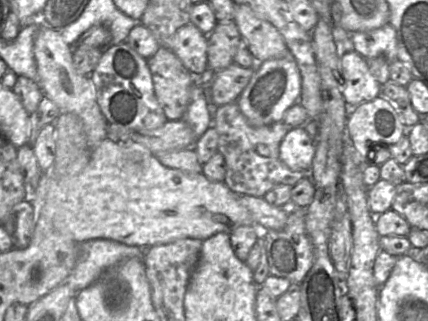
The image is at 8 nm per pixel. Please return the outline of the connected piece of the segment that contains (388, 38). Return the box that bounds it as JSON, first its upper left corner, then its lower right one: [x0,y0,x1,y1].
[350,24,397,62]

